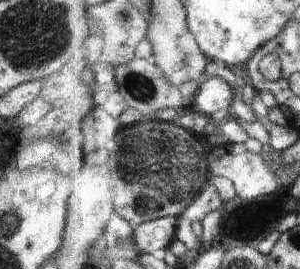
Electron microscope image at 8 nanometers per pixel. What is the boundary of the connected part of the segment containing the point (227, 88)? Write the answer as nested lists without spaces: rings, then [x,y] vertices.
[[[213,77],[208,79],[202,85],[202,91],[198,93],[198,107],[200,111],[208,113],[208,115],[216,115],[218,111],[224,109],[233,109],[237,103],[234,96],[233,85],[235,83],[228,83],[222,77]]]

